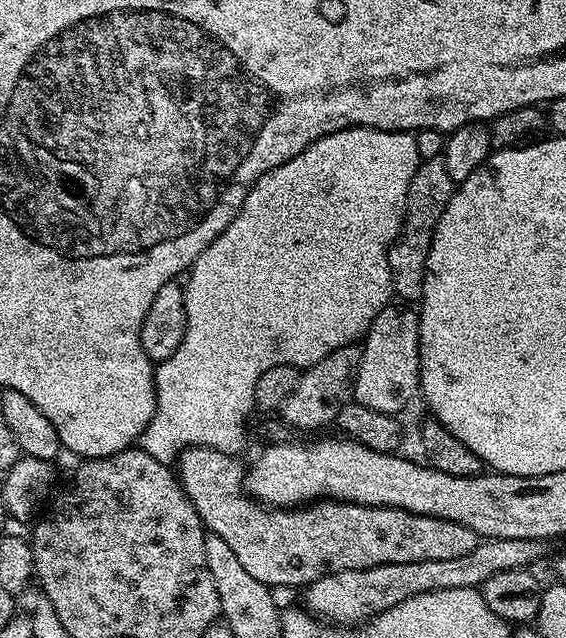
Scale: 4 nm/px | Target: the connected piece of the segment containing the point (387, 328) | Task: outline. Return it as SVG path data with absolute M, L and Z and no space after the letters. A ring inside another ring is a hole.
M411 305L395 306L381 309L361 340L363 352L355 374L353 399L369 409L377 409L377 413L398 416L420 394L419 312Z

